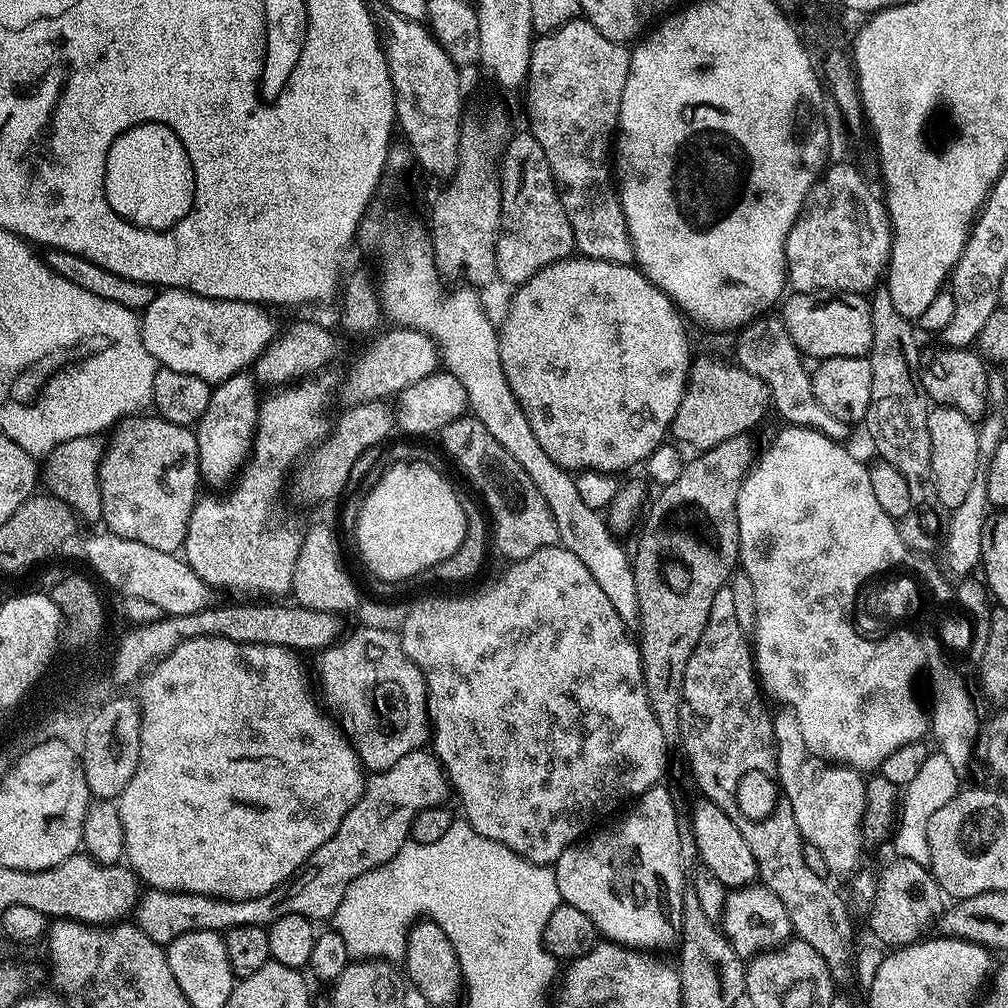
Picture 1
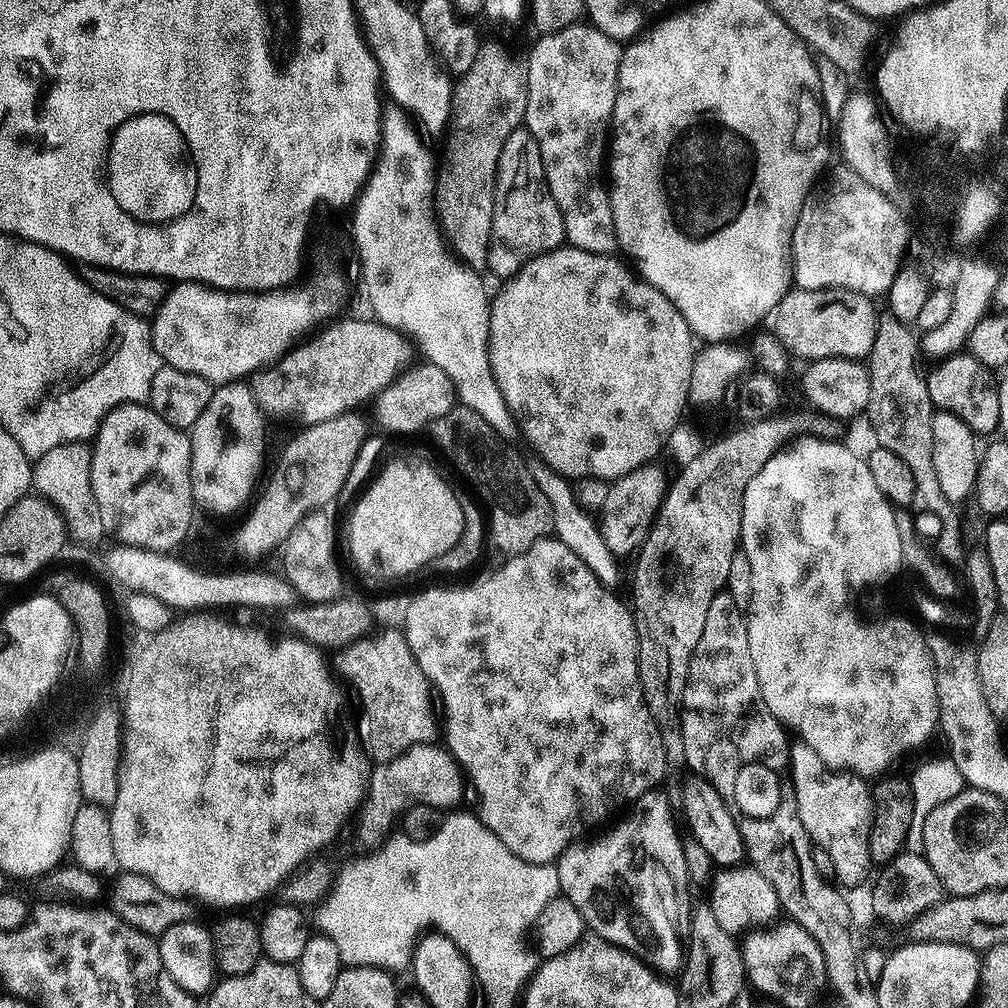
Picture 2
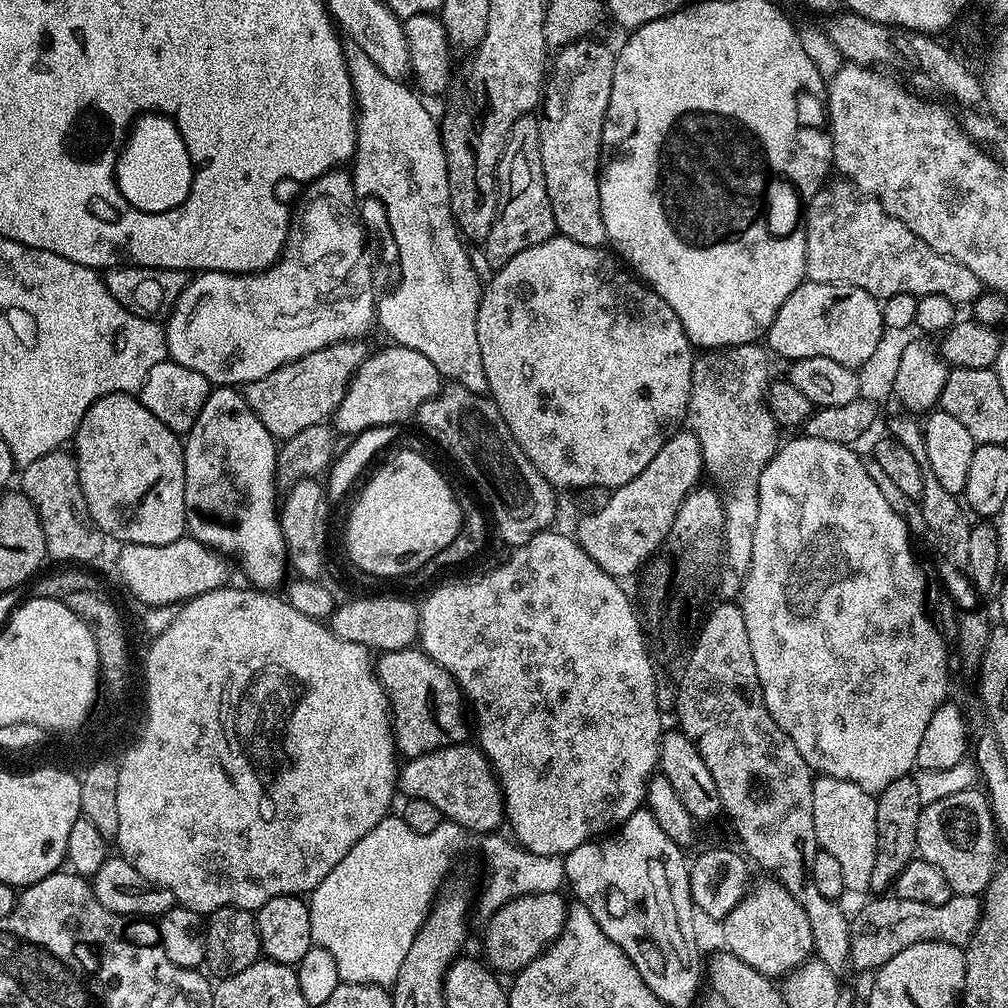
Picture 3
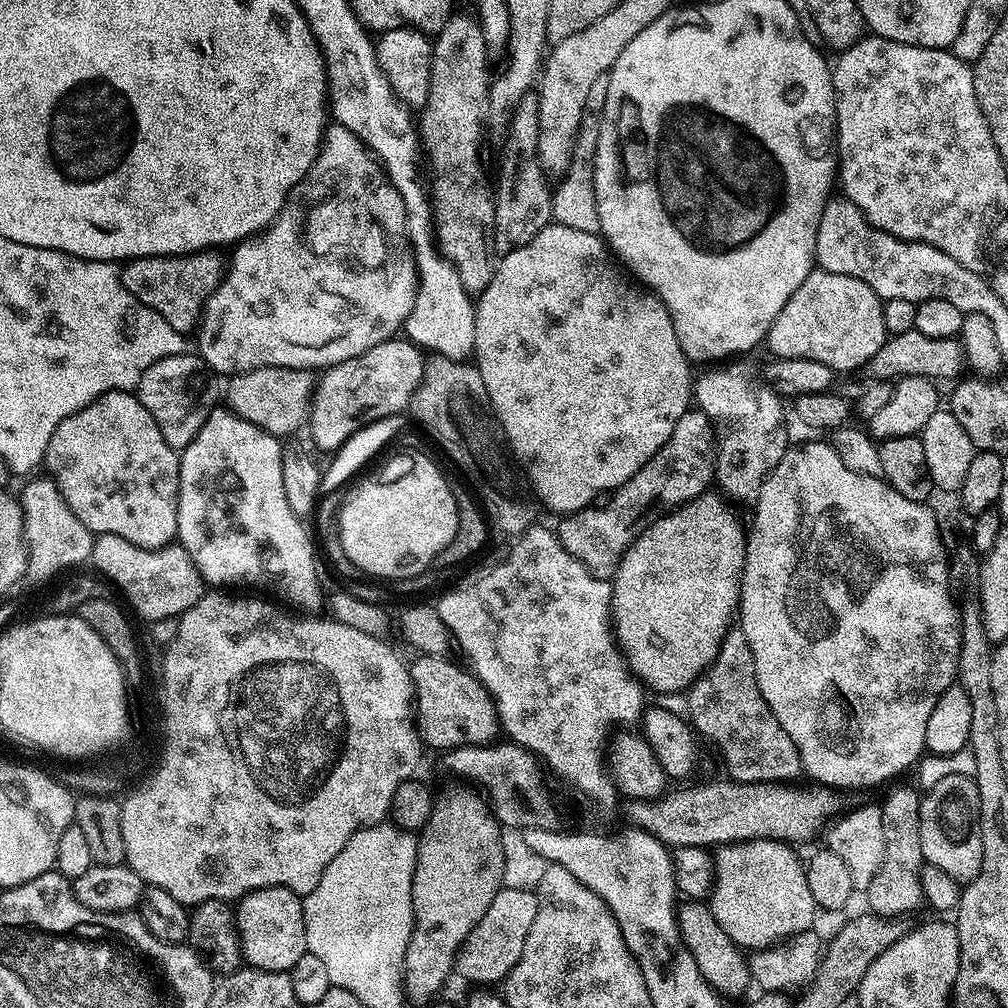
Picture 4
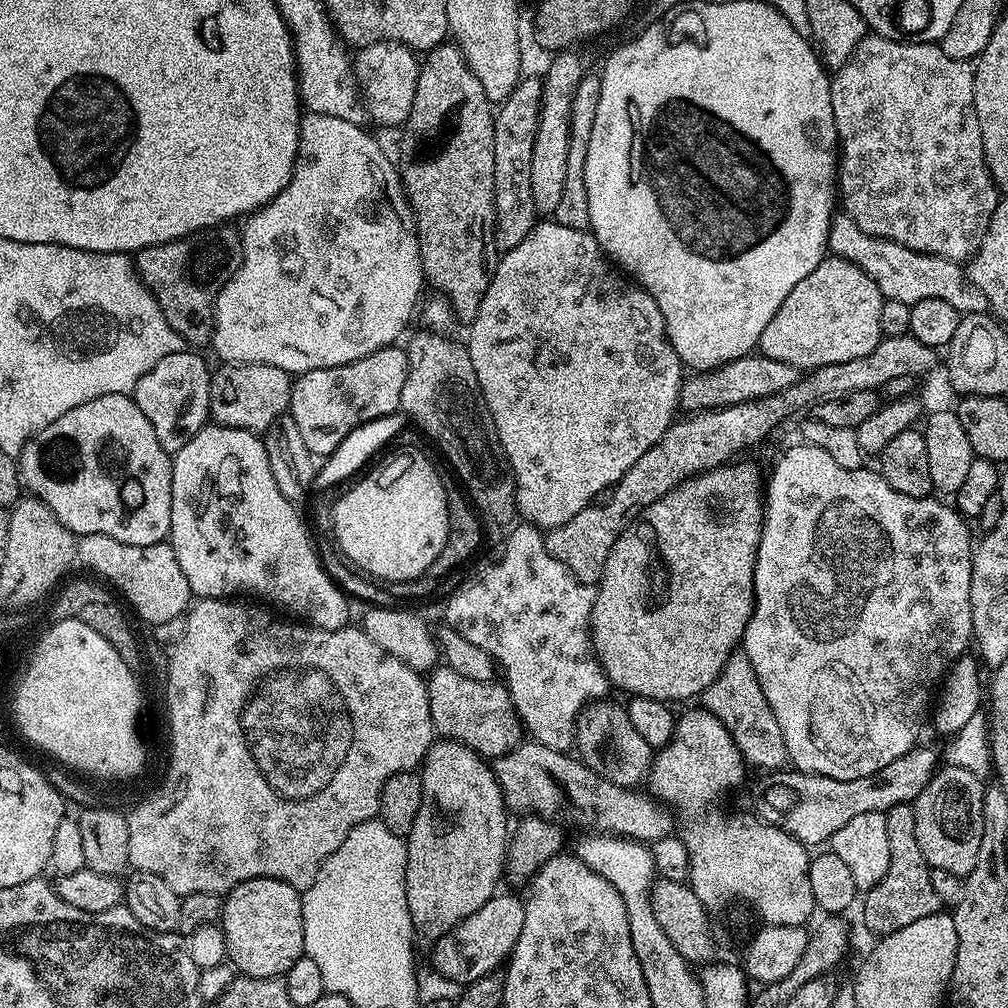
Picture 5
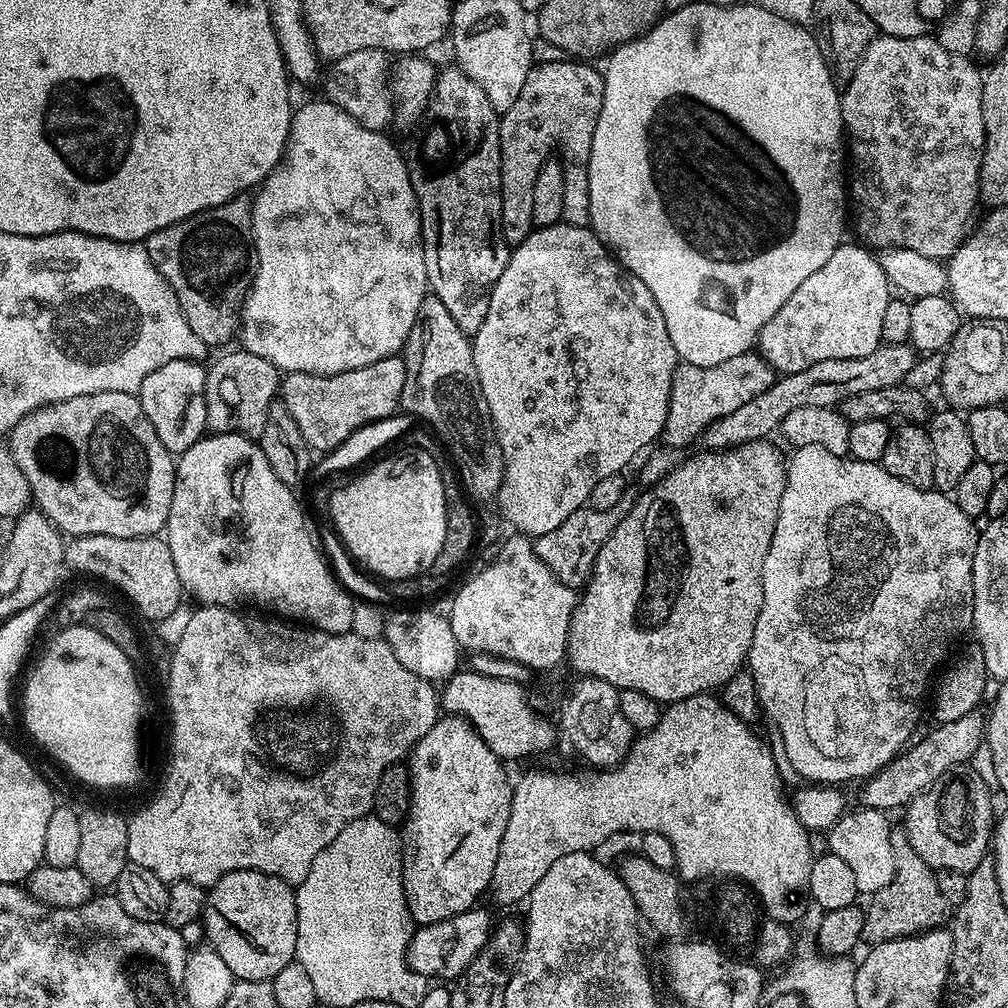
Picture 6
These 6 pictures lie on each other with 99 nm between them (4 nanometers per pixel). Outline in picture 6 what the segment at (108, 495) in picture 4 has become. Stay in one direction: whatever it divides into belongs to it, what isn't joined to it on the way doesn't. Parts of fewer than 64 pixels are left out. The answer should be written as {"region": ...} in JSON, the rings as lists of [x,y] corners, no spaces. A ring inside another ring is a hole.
{"region":[[[99,392],[47,404],[13,426],[10,447],[22,474],[26,474],[35,507],[69,537],[94,534],[114,538],[155,536],[167,525],[170,502],[174,498],[176,460],[173,453],[158,442],[158,434],[154,434],[154,426],[150,426],[150,418],[146,418],[142,410],[139,395]]]}

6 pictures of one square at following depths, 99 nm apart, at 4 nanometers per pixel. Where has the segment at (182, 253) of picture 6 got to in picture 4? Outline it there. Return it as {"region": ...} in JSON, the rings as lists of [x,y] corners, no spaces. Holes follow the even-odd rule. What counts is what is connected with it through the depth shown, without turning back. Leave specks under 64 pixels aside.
{"region":[[[216,250],[193,252],[190,256],[139,256],[120,268],[120,281],[139,304],[162,314],[174,330],[188,334],[197,327],[209,296],[220,284],[226,268],[220,256]]]}

